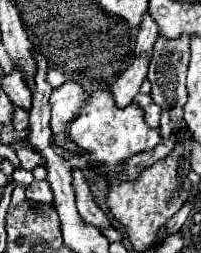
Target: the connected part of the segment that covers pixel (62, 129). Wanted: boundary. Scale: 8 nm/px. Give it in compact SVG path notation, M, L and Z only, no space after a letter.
M65 81L63 85L59 85L51 91L49 103L51 103L53 139L57 145L67 147L67 151L71 151L71 153L83 153L83 151L79 151L79 147L75 147L73 143L67 141L67 127L77 117L81 107L85 105L85 99L87 99L87 93L85 93L83 85L77 81Z

